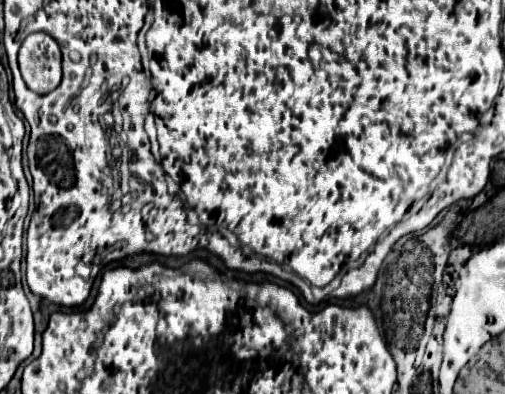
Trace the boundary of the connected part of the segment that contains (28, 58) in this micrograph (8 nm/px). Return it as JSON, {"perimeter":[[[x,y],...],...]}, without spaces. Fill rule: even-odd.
{"perimeter":[[[48,33],[28,35],[20,47],[18,63],[26,85],[36,93],[50,93],[62,81],[60,47]]]}

